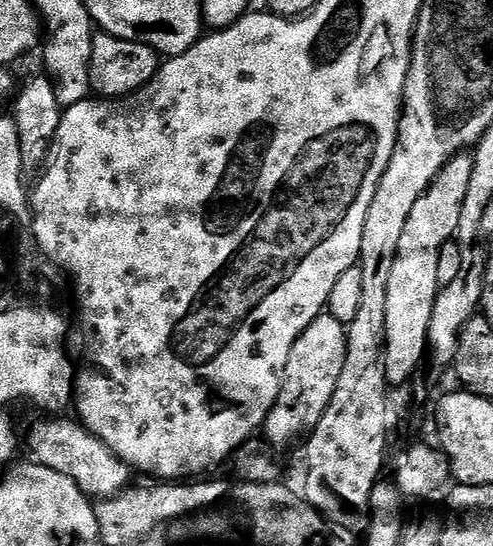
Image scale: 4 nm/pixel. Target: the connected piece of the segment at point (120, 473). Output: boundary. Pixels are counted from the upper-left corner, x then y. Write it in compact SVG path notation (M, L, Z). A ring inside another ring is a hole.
M41 417L29 431L29 451L32 462L46 466L77 483L83 494L93 501L112 499L130 486L131 469L99 437L95 437L80 422L65 417Z

